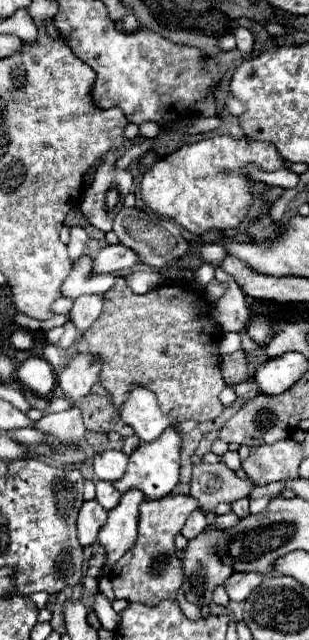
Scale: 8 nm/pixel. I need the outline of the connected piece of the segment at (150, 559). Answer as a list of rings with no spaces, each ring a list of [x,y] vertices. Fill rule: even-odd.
[[[169,495],[155,501],[143,501],[139,505],[139,537],[137,543],[121,557],[119,565],[111,573],[111,583],[115,589],[115,599],[137,601],[153,607],[165,599],[177,599],[181,587],[181,569],[177,549],[173,545],[175,535],[185,525],[187,517],[201,509],[197,499],[189,495]]]

